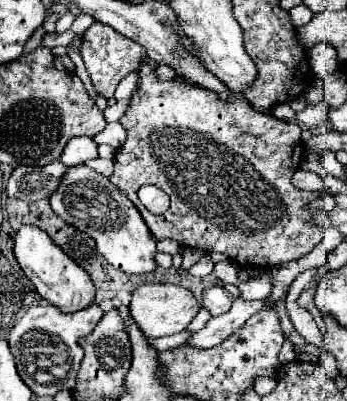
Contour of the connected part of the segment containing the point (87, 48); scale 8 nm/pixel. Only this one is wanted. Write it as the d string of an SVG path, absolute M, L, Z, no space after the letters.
M94 22L82 36L82 50L80 50L86 70L90 74L92 86L98 92L98 96L102 98L112 98L114 90L118 86L118 82L128 76L130 72L134 72L138 68L138 64L142 62L144 56L144 48L136 42L132 42L130 38L124 38L122 34L116 34L116 30L112 30L110 26L104 26L100 22Z

